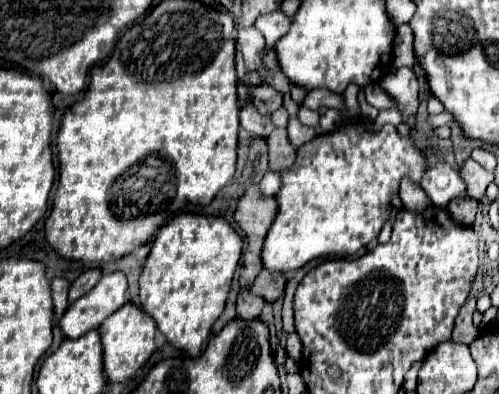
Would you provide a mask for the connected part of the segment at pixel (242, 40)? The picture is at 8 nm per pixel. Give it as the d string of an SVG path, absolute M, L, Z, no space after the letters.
M255 27L239 29L235 35L235 45L237 45L237 51L243 55L247 71L259 71L261 75L265 75L267 69L271 69L271 71L279 69L275 51L269 51L265 55L265 59L261 61L261 49L265 47L265 39Z

